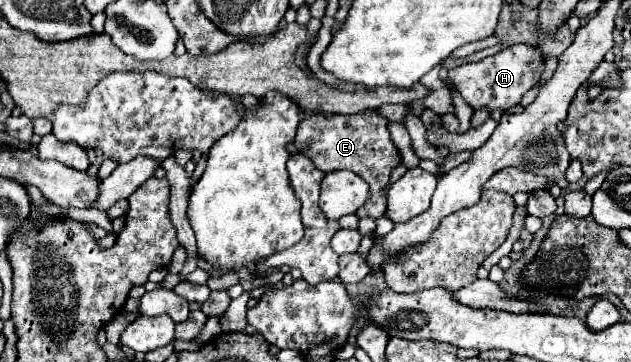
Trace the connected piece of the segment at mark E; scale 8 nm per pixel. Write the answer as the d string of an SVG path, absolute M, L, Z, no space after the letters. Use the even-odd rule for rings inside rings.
M365 110L359 114L343 116L343 114L331 114L329 118L323 112L311 112L305 114L297 128L295 136L295 148L311 158L311 162L323 170L323 172L333 172L333 170L351 170L359 174L367 184L369 184L369 194L371 200L367 200L355 214L357 218L381 218L387 210L387 184L391 172L401 164L399 150L395 148L389 128L389 120L379 114L379 110Z

